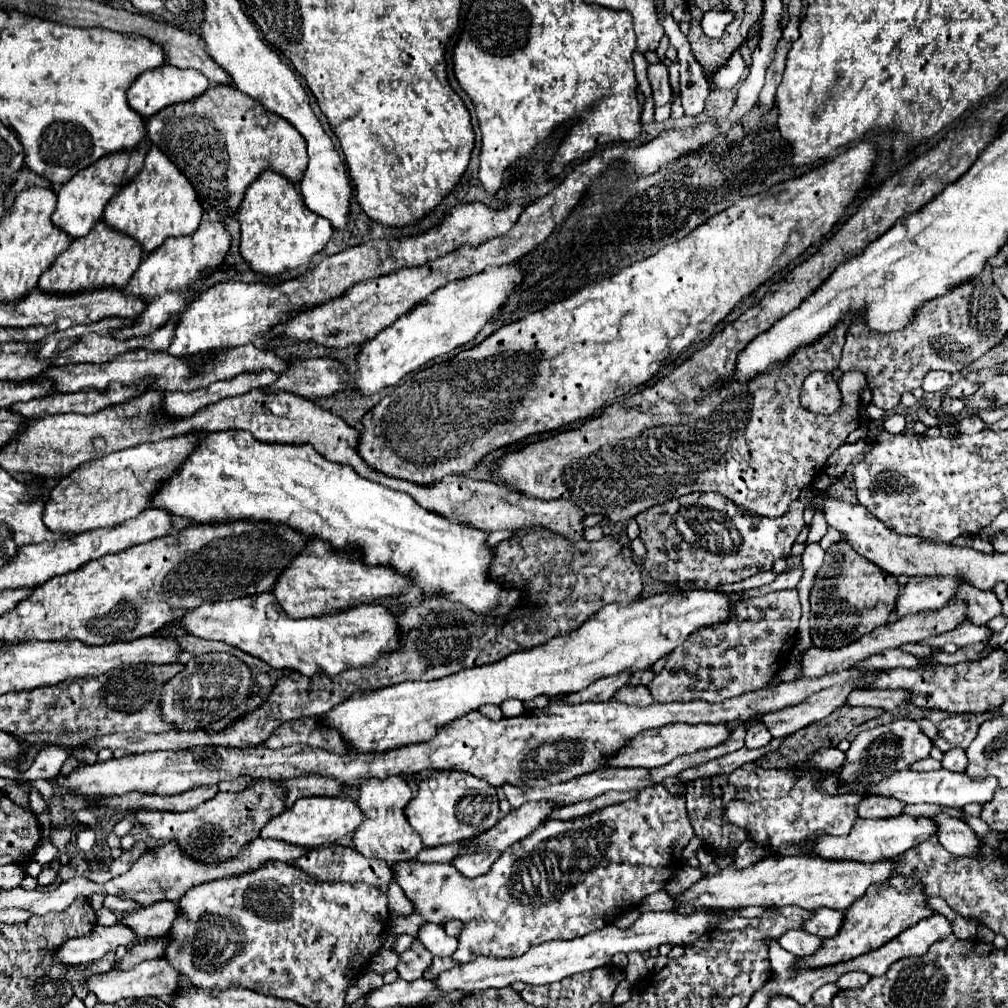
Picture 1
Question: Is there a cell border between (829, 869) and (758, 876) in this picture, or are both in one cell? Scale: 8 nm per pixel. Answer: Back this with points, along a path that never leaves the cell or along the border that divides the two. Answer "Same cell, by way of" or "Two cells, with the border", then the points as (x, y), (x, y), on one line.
Same cell, by way of (782, 867)

